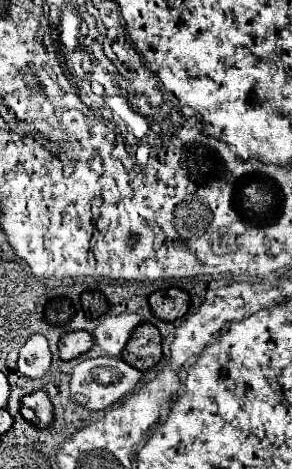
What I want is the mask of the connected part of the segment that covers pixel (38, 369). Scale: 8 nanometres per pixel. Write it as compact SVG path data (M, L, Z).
M32 335L20 349L18 369L30 379L40 379L48 373L50 363L52 363L52 353L48 349L46 337Z

